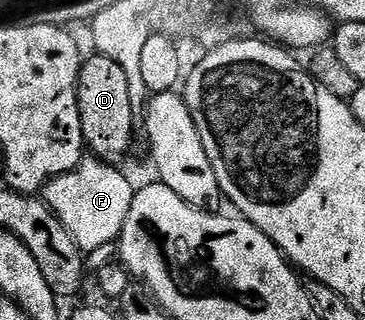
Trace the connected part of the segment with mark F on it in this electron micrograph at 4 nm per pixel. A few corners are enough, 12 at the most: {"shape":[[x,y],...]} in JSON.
{"shape":[[85,158],[41,193],[84,254],[115,244],[137,188]]}

